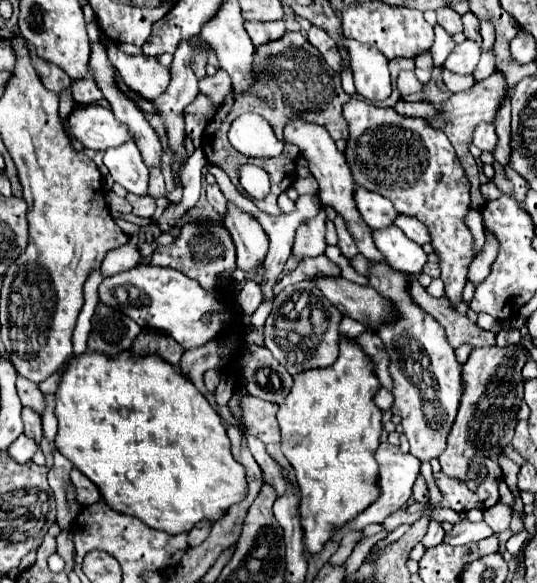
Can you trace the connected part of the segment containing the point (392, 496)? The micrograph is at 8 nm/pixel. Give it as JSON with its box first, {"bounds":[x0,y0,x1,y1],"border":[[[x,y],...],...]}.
{"bounds":[331,443,421,539],"border":[[[381,443],[379,449],[377,449],[377,463],[379,463],[377,487],[379,487],[381,495],[363,513],[359,513],[353,521],[349,521],[341,529],[337,529],[331,539],[341,539],[341,537],[345,537],[351,531],[357,531],[357,529],[367,527],[369,523],[383,523],[393,511],[401,509],[412,496],[412,488],[417,475],[419,475],[419,467],[421,467],[421,463],[417,463],[417,459],[413,459],[413,455],[401,453],[401,449],[395,447],[395,445],[391,445],[391,443]]]}

